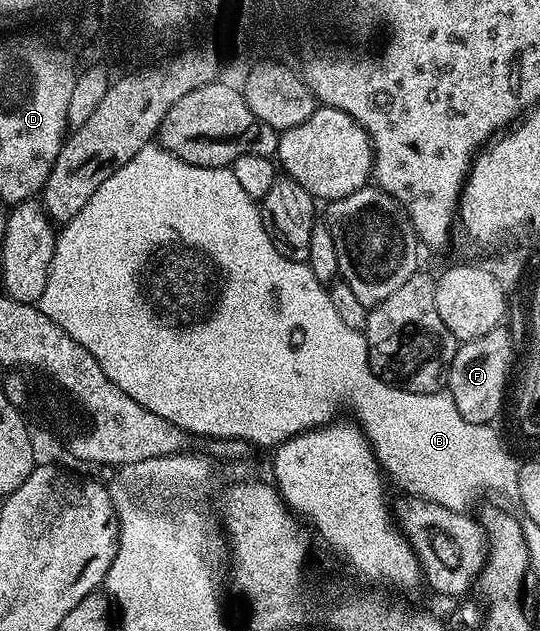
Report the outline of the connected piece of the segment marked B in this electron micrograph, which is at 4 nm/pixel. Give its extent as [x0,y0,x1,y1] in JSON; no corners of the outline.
[38,143,517,510]

